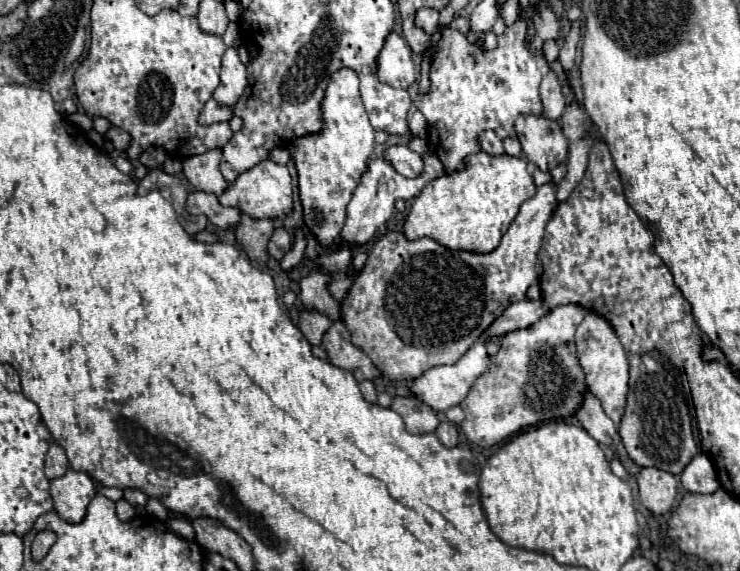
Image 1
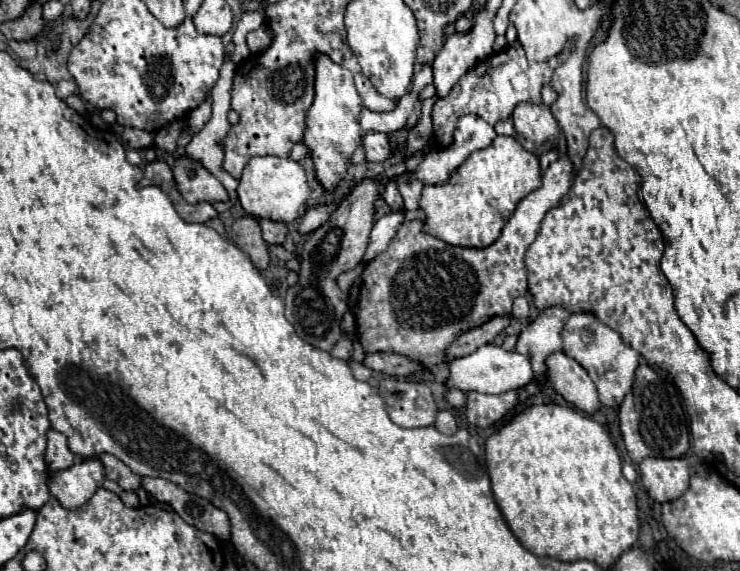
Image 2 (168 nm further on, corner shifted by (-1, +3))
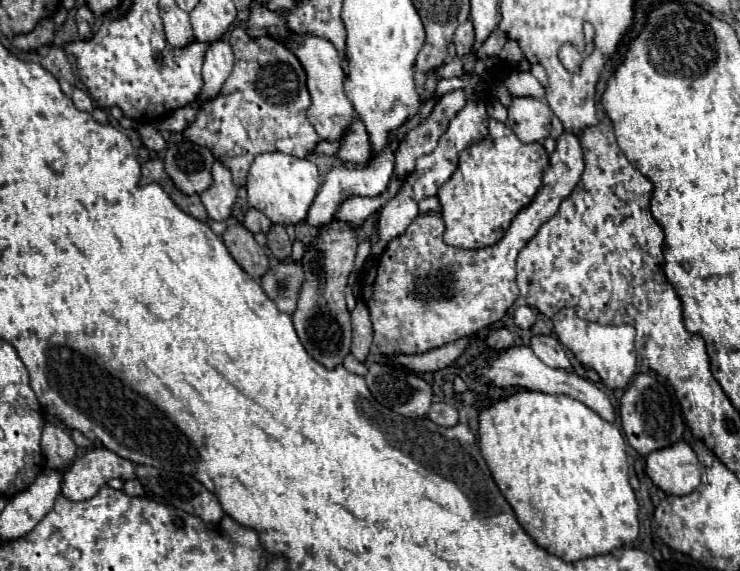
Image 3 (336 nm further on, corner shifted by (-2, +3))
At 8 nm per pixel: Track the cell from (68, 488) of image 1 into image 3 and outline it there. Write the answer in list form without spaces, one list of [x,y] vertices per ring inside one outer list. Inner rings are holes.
[[[93,449],[63,471],[61,493],[71,501],[91,499],[111,477],[133,479],[135,467],[109,449]]]

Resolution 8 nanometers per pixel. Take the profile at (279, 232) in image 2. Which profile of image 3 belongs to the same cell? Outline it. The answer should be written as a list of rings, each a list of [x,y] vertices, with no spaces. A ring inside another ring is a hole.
[[[249,209],[249,211],[247,211],[243,225],[245,225],[249,231],[253,231],[253,233],[269,233],[271,227],[273,227],[273,223],[271,223],[261,211],[257,211],[257,209]]]

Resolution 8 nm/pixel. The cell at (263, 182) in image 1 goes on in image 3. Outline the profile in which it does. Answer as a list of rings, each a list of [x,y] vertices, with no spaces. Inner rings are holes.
[[[261,153],[251,163],[245,189],[247,189],[249,207],[259,209],[273,223],[297,225],[305,221],[307,211],[317,195],[319,173],[317,167],[307,159],[299,159],[285,153]]]

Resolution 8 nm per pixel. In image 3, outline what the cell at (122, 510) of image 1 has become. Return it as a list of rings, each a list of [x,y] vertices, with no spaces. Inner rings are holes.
[[[129,479],[129,481],[125,481],[123,493],[127,493],[129,497],[143,497],[143,495],[145,495],[143,485],[141,485],[137,479]]]

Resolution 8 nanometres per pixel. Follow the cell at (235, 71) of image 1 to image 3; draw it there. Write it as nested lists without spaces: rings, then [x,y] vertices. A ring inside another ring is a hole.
[[[221,161],[213,163],[213,179],[215,183],[201,193],[201,201],[211,219],[225,221],[237,201],[237,187],[233,183],[231,171]]]

